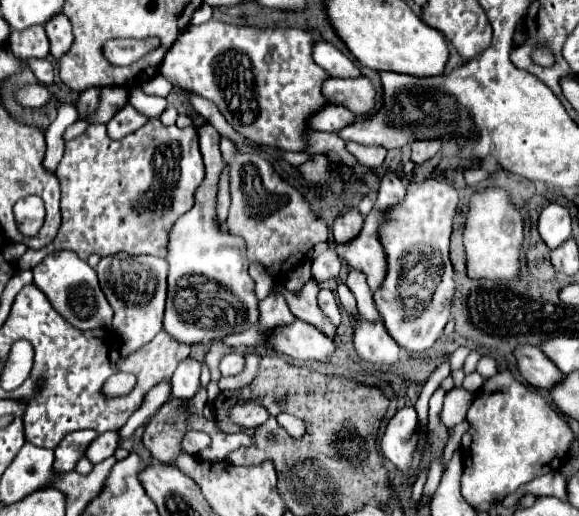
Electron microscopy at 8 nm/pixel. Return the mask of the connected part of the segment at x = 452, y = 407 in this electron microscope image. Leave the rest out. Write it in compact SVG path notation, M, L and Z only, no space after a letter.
M463 387L461 389L451 389L449 395L445 395L445 405L443 405L443 411L441 411L441 421L449 429L453 429L455 423L463 423L465 415L467 415L467 409L473 403L473 397L475 395L465 391Z

